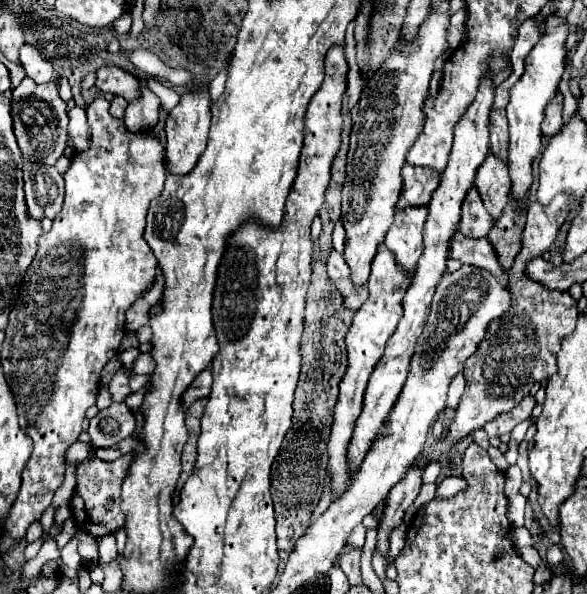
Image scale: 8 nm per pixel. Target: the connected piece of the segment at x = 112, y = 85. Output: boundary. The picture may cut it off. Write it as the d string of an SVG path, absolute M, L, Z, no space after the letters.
M103 66L97 72L97 82L95 86L103 92L111 92L111 94L119 94L125 100L133 100L139 94L139 80L125 72L123 68L117 66Z

